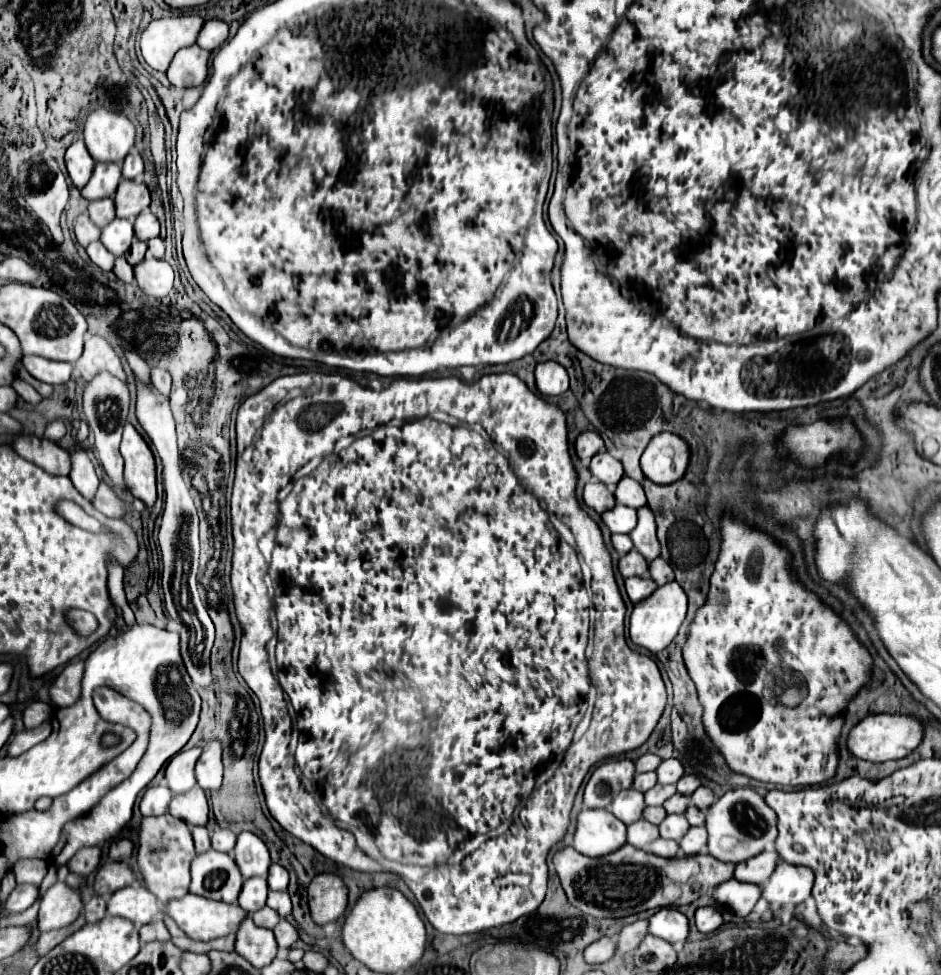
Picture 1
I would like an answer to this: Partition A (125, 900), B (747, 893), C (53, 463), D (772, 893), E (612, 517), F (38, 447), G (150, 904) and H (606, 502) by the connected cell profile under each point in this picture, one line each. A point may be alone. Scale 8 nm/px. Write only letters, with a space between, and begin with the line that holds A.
A G
B
C F
D
E
H

